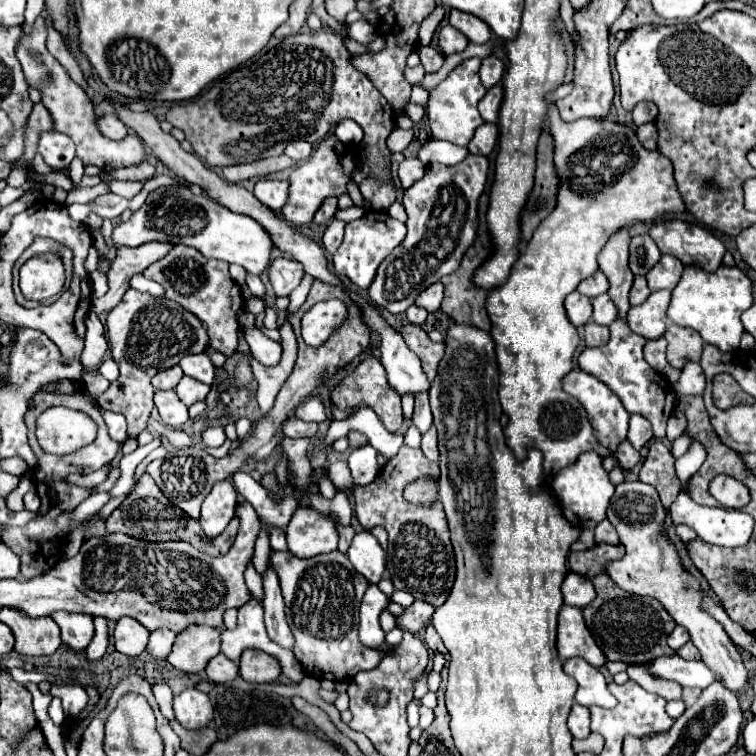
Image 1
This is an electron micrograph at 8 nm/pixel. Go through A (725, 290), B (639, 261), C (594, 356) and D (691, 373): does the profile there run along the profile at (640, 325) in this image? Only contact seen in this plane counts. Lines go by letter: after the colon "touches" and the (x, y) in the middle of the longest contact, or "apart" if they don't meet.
A: touches (668, 307)
B: apart
C: touches (634, 331)
D: apart

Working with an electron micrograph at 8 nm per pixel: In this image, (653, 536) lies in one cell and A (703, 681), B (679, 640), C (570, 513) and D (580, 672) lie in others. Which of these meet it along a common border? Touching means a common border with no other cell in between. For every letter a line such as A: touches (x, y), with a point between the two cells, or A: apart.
A: touches (707, 666)
B: touches (686, 630)
C: touches (609, 501)
D: apart

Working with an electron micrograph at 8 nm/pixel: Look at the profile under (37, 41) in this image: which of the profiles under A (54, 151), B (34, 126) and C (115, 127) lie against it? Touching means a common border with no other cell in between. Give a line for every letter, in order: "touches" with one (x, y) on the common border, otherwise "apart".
A: touches (70, 138)
B: touches (50, 114)
C: touches (103, 134)

